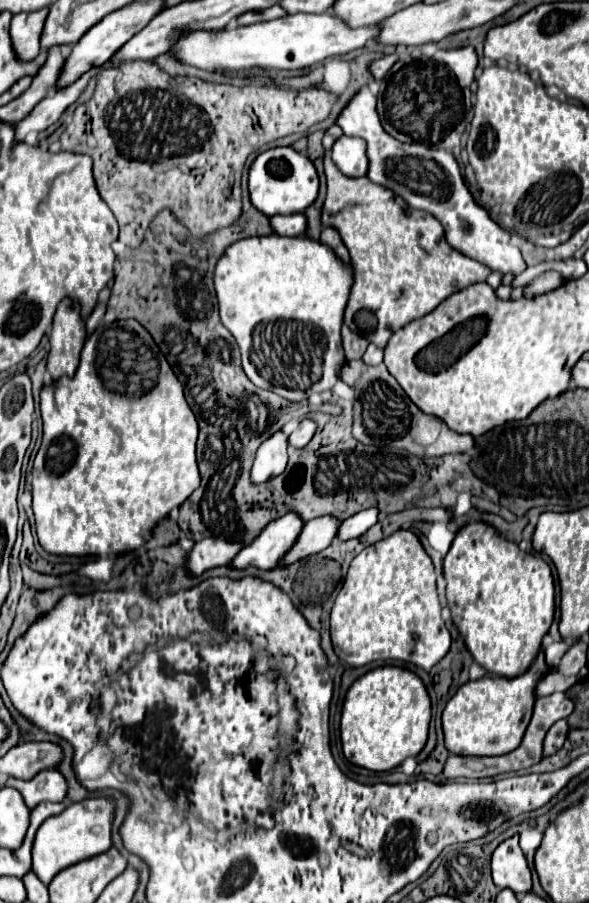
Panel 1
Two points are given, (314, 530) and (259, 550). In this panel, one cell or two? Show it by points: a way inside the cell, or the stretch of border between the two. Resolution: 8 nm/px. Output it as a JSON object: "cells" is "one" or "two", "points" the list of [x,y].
{"cells":"two","points":[[277,567],[278,561],[281,561],[281,558],[285,556],[289,548],[296,544],[301,528],[304,528],[304,523]]}

